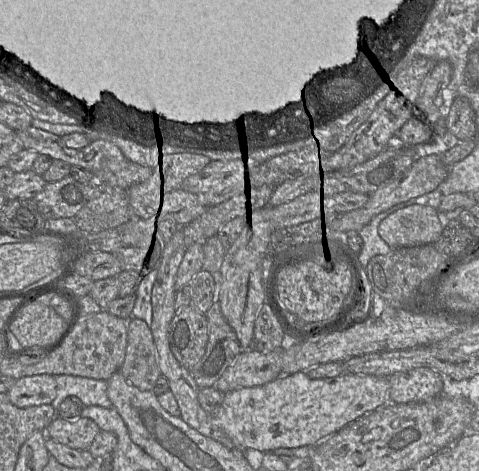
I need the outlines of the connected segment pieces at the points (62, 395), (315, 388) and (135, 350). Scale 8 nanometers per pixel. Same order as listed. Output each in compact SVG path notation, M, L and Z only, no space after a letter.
M58 375L55 376L55 379L57 383L57 395L51 403L55 410L53 420L60 417L60 404L68 396L78 397L84 406L113 407L107 395L107 381L105 380L73 375Z
M299 371L281 375L261 386L226 392L217 414L209 415L213 423L220 426L242 448L266 452L276 448L320 445L348 423L390 402L389 389L388 377L344 372L336 377L312 379L306 371Z
M131 319L127 341L126 357L119 372L141 391L152 391L161 373L150 328L143 320Z

